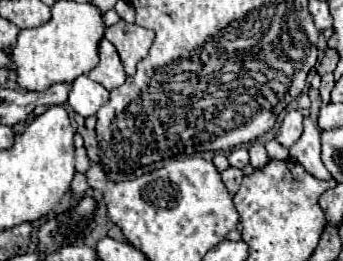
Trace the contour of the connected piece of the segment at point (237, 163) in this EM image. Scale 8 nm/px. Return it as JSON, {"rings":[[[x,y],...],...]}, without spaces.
{"rings":[[[241,146],[241,148],[231,150],[231,152],[229,152],[229,156],[227,156],[227,160],[229,160],[229,166],[233,166],[233,168],[243,168],[243,166],[247,166],[247,164],[249,164],[247,148],[245,148],[245,146]]]}

